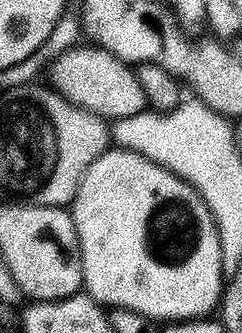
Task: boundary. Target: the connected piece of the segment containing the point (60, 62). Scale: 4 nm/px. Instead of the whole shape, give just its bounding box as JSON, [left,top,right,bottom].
[48,45,147,121]

